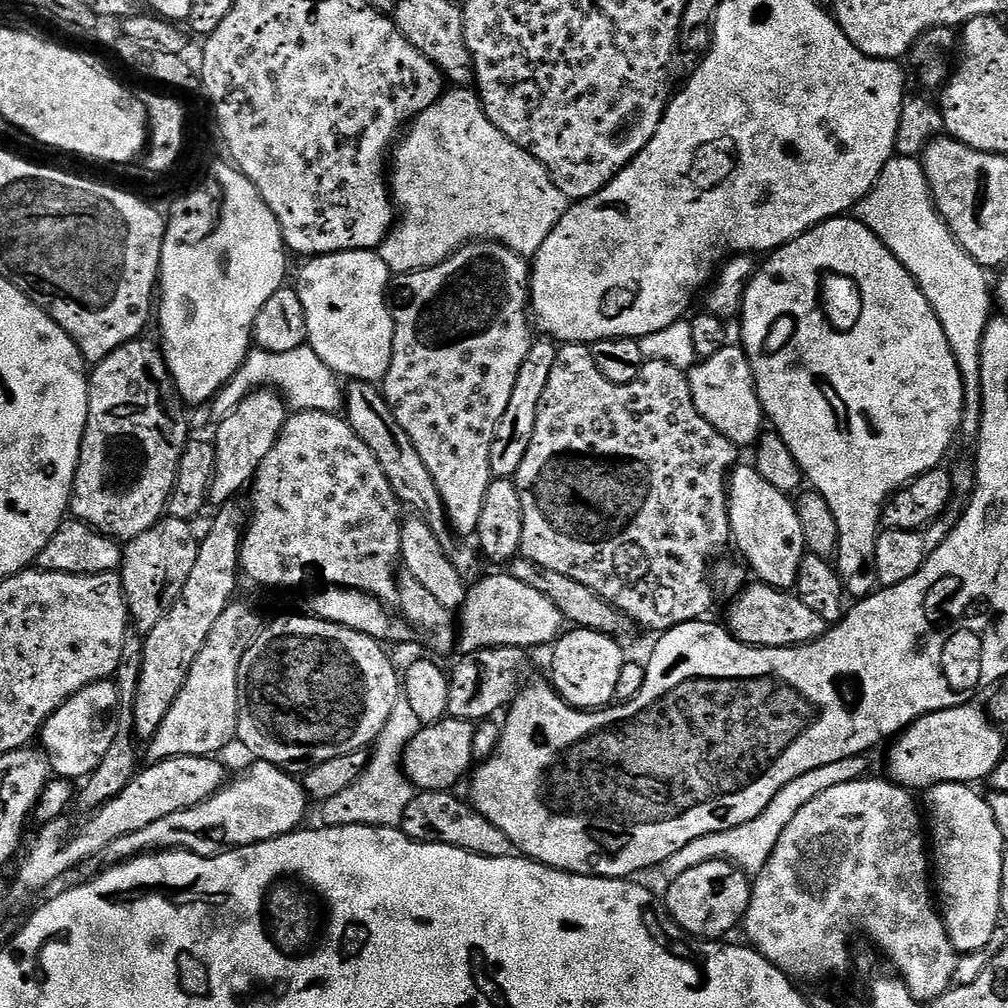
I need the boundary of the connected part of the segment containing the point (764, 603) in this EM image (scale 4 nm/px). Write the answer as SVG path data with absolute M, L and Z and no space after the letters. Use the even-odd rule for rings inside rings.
M752 582L733 600L736 601L728 608L726 627L737 640L753 648L795 648L797 644L814 642L826 631L824 620L791 591Z

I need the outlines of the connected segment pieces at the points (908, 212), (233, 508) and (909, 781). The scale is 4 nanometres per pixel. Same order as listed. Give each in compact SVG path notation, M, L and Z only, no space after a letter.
M901 154L893 155L892 159L886 162L886 166L882 170L882 174L878 178L878 182L868 192L868 195L863 196L856 203L856 207L854 209L854 216L855 216L855 219L861 220L865 224L865 226L867 226L867 228L871 230L871 232L874 233L875 236L878 237L878 239L884 243L884 245L886 245L886 247L890 250L890 254L894 254L894 258L898 258L898 262L902 262L902 266L904 267L906 271L909 272L910 275L912 275L912 277L914 278L914 282L922 290L922 294L926 294L926 302L930 302L930 306L934 310L934 314L938 314L938 322L942 322L942 330L944 331L944 333L946 334L946 338L950 342L950 350L954 350L954 358L958 362L958 370L960 371L960 373L962 374L962 378L964 379L964 421L960 423L960 430L961 430L963 439L966 438L968 440L975 441L980 434L980 419L982 418L982 390L980 389L980 367L982 366L982 338L984 337L984 331L986 330L986 326L988 325L989 319L994 312L994 292L993 292L993 289L990 287L990 280L988 284L989 273L978 262L974 262L974 258L970 258L970 254L966 254L966 250L962 250L962 246L956 241L956 239L954 238L954 234L951 232L950 229L948 229L948 227L946 226L946 222L938 214L938 210L936 209L936 207L934 206L934 202L932 201L932 195L930 194L930 186L926 182L926 174L924 173L923 163L921 163L921 161L917 159L917 157L915 160L915 158L912 156L900 156L900 155Z
M240 502L223 504L221 508L215 509L216 517L208 528L208 533L203 533L198 550L198 559L194 561L194 567L190 573L186 587L178 602L174 602L172 609L143 637L144 657L142 658L142 674L138 678L138 690L134 698L134 735L137 741L147 742L154 734L158 734L158 726L170 714L170 706L174 706L174 698L182 694L182 686L186 686L186 678L190 674L190 666L194 666L194 658L202 654L202 646L206 646L206 638L210 638L210 630L218 623L218 617L222 610L226 610L233 603L236 592L236 583L242 580L240 570L240 544L244 540L244 530L250 519L249 513L240 505Z
M965 706L963 708L947 708L941 712L931 712L921 720L916 720L908 725L891 741L892 749L888 752L888 772L893 784L899 784L901 788L909 790L927 790L935 784L966 784L975 785L975 780L987 781L998 762L1006 754L1004 748L1004 736L999 732L997 725L977 706Z

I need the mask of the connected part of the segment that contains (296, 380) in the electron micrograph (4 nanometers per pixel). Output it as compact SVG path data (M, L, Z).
M312 356L308 360L300 358L249 358L244 365L226 382L226 386L210 401L213 421L224 420L240 405L252 392L268 389L279 392L292 412L305 412L306 410L322 410L323 412L337 413L344 406L344 392L335 384L334 374L322 358Z

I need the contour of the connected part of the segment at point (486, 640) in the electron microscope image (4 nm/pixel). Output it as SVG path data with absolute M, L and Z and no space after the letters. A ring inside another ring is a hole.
M510 574L486 576L469 587L464 607L458 612L458 648L461 648L461 653L477 652L483 648L533 650L560 639L566 621L546 594L538 594L538 590L526 586L526 582L518 582L518 578Z

